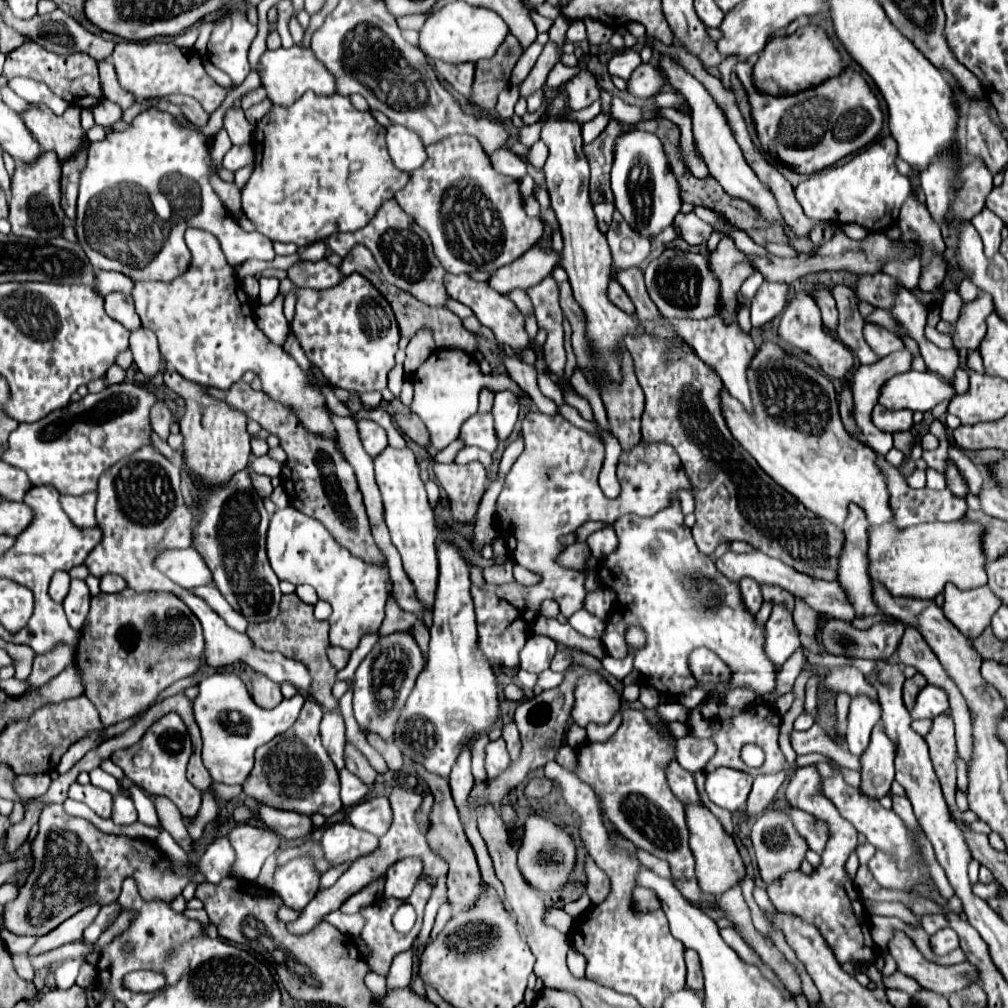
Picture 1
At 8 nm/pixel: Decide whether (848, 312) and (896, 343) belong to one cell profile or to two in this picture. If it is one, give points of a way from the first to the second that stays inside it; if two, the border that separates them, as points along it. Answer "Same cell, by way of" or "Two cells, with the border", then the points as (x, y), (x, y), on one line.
Two cells, with the border (866, 322), (864, 326), (865, 339), (867, 340), (867, 343), (871, 346), (871, 349), (873, 349), (873, 351), (880, 358)

